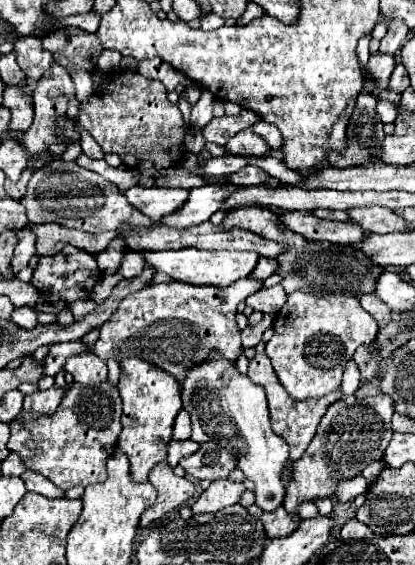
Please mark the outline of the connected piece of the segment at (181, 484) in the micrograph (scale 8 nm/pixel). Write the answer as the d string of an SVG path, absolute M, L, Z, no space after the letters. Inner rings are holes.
M159 462L149 472L149 482L157 490L157 500L153 506L149 506L141 516L141 526L149 526L163 518L165 514L177 510L179 506L187 504L187 500L195 492L195 484L187 478L179 478L173 474L173 468L167 462Z

